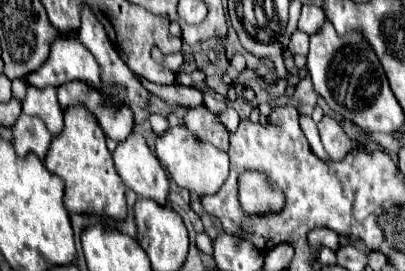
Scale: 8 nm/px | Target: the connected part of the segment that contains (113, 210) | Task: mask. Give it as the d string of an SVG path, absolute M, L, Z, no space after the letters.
M83 104L69 106L65 110L65 128L51 140L49 152L45 156L45 168L59 176L65 182L63 204L69 212L91 212L103 214L115 220L127 216L125 206L125 184L115 172L111 152L105 144L105 134L99 128L99 122Z

